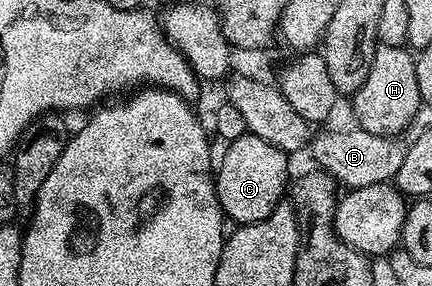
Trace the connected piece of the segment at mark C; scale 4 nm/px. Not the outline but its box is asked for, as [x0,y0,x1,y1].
[214,135,289,225]

